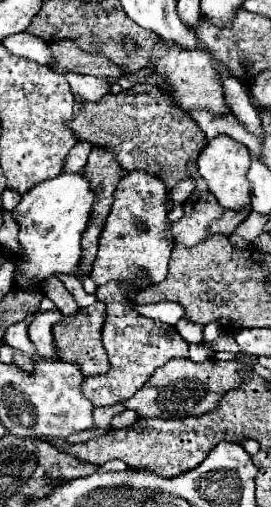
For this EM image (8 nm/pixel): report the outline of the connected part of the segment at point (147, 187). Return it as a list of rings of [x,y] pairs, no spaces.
[[[143,170],[127,172],[115,190],[115,202],[99,238],[99,252],[91,270],[93,282],[101,286],[109,280],[133,280],[141,268],[149,272],[153,282],[161,282],[167,276],[167,264],[173,250],[167,212],[165,184]]]

